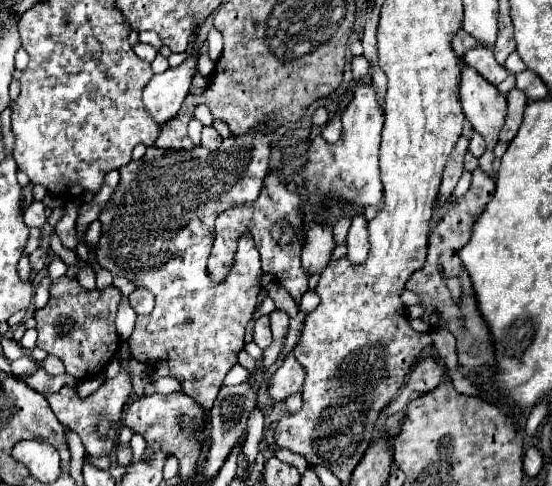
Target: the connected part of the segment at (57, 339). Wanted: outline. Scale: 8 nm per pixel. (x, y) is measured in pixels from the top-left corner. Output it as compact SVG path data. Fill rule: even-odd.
M62 277L50 287L50 301L46 307L34 311L36 331L38 331L38 347L48 355L56 355L62 359L66 373L76 377L78 381L88 381L98 377L108 363L118 355L120 335L114 325L116 309L122 301L120 289L114 285L106 289L84 289L76 279Z

